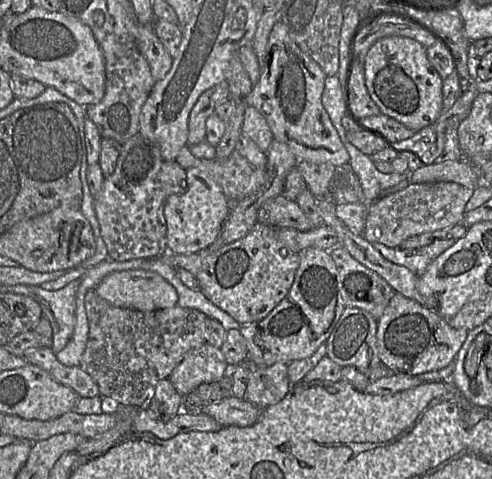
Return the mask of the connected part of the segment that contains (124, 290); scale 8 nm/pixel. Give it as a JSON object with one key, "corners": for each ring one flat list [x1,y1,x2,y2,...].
{"corners":[[126,270,108,274,97,287,98,295,116,307,155,311,177,305,173,285,156,272]]}

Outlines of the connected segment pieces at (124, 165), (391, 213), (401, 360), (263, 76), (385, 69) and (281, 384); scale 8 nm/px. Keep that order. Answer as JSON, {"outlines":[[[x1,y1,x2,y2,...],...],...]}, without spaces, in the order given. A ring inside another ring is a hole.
{"outlines":[[[139,132,124,142,114,172,105,178,101,191,95,197,95,212,101,236,107,246,108,260,124,262,168,253,165,202,170,196,183,192,186,182,187,171,175,160,164,160,157,143,143,137]],[[456,182,411,183,369,207,362,236,370,243,400,247,403,241,412,236,456,226,463,223,465,207,474,190]],[[399,292,392,296,377,320,378,355,394,374,419,375,445,368,455,361,467,335,468,329,453,328,447,319]],[[279,20,273,26,264,55,262,58,258,58,258,60,261,70,260,79,254,84,252,91,245,98,245,102,248,106,258,110,266,119,274,138,284,142,298,160,311,163,328,163,335,167,348,164,350,159,349,153,321,100,327,75,292,40,282,20]],[[402,36,379,39,367,51,363,69,368,93,381,113,415,132,434,123,443,112,443,79,418,41]],[[277,362,267,367,253,367,244,398,256,407,264,409,280,402,290,388,285,363]]]}

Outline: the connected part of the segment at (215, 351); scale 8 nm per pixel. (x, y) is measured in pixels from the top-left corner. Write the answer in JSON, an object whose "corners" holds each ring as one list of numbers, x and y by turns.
{"corners":[[204,343,174,368,169,379,176,390,186,396,201,384,218,381,230,372,221,349]]}

